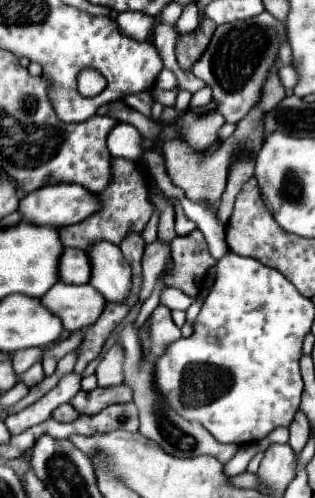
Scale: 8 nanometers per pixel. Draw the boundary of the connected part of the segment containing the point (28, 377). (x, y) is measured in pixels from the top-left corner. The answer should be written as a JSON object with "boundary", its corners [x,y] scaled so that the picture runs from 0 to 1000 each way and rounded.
{"boundary":[[[117,727],[89,745],[67,753],[57,753],[54,759],[92,779],[121,771],[143,759],[133,739],[133,727]]]}

